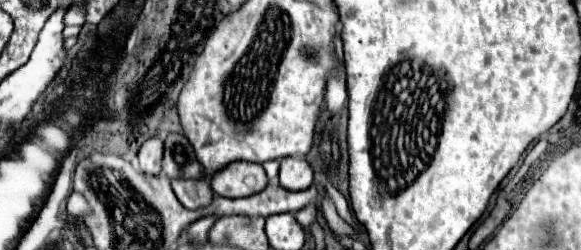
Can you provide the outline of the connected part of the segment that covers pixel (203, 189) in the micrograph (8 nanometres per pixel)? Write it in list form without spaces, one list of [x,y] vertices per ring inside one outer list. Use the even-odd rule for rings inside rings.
[[[176,179],[172,181],[172,189],[178,197],[178,201],[186,207],[186,209],[200,209],[200,207],[208,207],[214,193],[208,185],[206,179],[194,181],[194,179]]]

